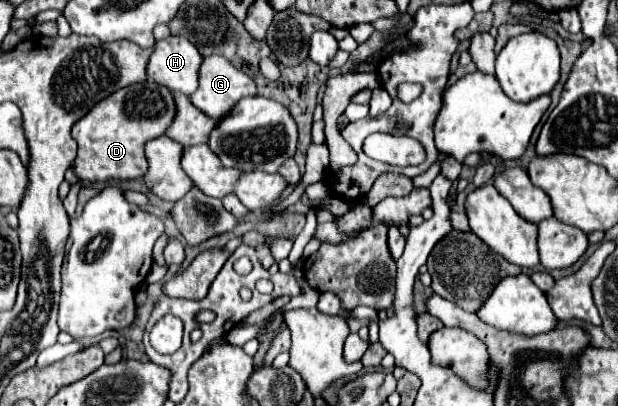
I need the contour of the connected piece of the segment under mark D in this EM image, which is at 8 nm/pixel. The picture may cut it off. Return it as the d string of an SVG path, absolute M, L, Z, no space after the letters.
M137 83L123 87L97 103L85 117L81 117L71 135L77 141L77 157L71 165L81 181L109 181L109 179L137 179L145 175L145 143L163 135L175 115L173 95L167 87L157 83Z

